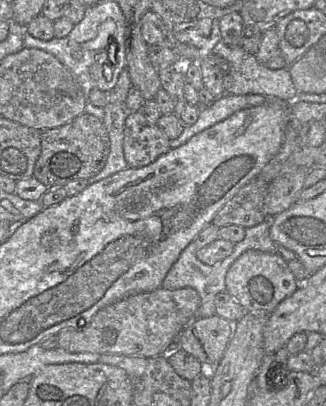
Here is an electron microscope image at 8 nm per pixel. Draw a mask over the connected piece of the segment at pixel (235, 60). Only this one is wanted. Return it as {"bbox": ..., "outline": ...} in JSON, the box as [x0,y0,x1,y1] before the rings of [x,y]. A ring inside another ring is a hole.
{"bbox":[212,40,299,103],"outline":[[[222,40],[215,45],[212,54],[228,63],[228,73],[233,80],[233,85],[228,90],[229,94],[258,94],[278,97],[292,103],[299,93],[294,86],[289,67],[267,68],[242,46],[230,47]]]}

